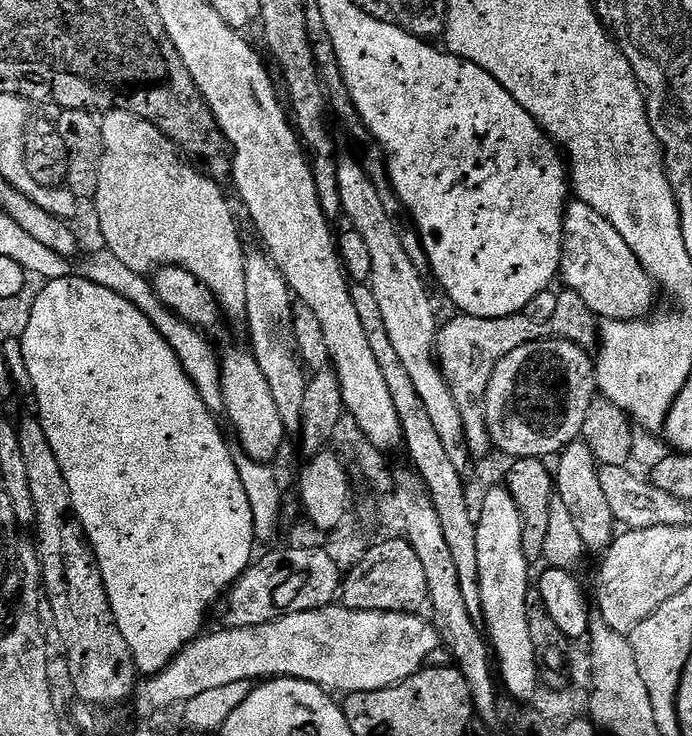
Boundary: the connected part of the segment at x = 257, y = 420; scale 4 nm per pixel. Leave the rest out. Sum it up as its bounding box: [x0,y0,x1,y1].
[220,347,286,461]

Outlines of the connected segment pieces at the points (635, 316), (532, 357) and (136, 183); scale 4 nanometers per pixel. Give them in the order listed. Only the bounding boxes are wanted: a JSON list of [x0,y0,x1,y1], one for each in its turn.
[[559,199,658,321],[484,338,597,458],[94,108,246,321]]

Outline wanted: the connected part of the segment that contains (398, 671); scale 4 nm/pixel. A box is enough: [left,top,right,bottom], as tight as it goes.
[134,606,441,716]

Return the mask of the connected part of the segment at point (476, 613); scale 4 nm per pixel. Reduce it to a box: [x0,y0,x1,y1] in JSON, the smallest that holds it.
[351,283,483,621]

